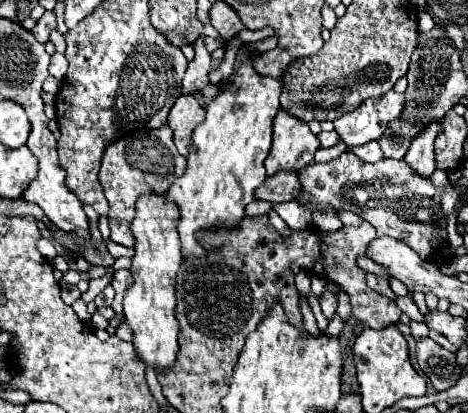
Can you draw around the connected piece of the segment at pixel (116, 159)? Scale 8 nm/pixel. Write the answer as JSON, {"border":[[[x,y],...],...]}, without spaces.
{"border":[[[169,126],[153,128],[153,130],[139,130],[117,138],[105,146],[105,154],[99,168],[99,182],[103,186],[105,198],[109,200],[109,226],[111,226],[111,240],[123,246],[133,248],[135,236],[131,232],[131,222],[135,218],[135,202],[145,192],[167,194],[169,186],[183,176],[187,166],[187,158],[181,156],[173,144],[173,132]]]}

